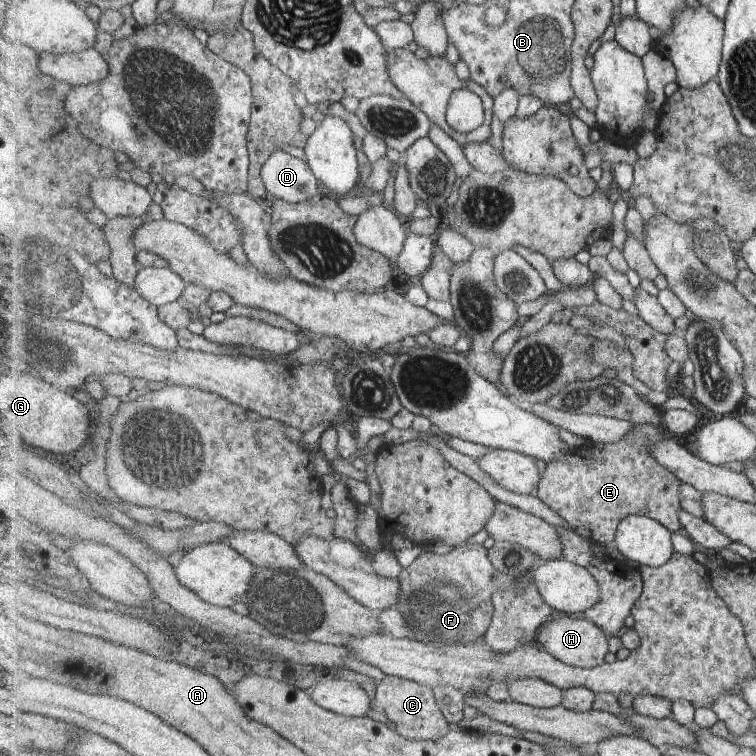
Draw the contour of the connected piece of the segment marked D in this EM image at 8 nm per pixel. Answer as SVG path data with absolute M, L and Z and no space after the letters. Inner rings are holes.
M275 151L263 165L261 176L272 200L297 204L319 192L318 178L309 163L289 152Z

